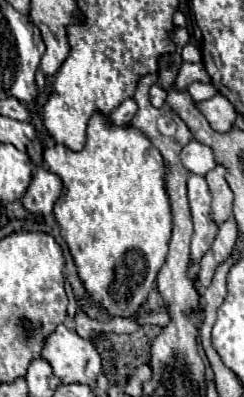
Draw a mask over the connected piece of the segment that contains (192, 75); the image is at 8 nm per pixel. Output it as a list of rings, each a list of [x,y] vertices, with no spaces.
[[[184,62],[172,88],[174,90],[188,90],[188,86],[194,84],[194,82],[204,82],[206,84],[206,82],[210,82],[210,76],[206,74],[202,64],[188,64],[188,62]]]

